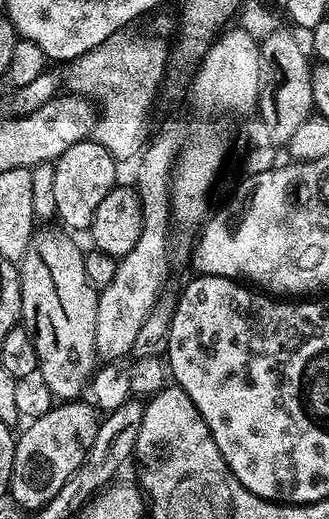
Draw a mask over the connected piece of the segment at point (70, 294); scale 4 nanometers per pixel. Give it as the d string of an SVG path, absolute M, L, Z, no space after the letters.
M37 228L26 255L18 263L20 315L23 328L32 334L38 377L56 399L76 399L83 389L85 392L98 365L98 289L86 275L85 250L76 246L71 232L60 229Z

